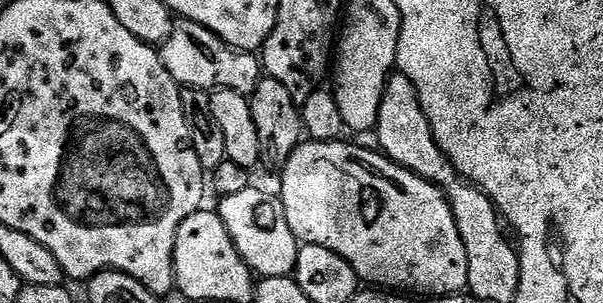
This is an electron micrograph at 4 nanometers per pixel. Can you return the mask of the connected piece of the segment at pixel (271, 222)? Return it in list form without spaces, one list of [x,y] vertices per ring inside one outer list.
[[[252,187],[222,198],[218,203],[217,212],[225,223],[225,231],[229,231],[241,259],[245,259],[252,274],[260,278],[290,277],[294,274],[301,242],[293,235],[276,194],[274,197],[263,189]]]

